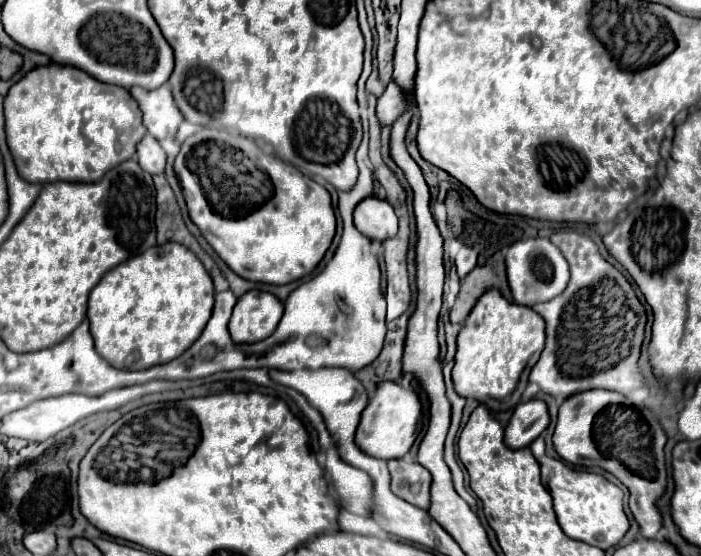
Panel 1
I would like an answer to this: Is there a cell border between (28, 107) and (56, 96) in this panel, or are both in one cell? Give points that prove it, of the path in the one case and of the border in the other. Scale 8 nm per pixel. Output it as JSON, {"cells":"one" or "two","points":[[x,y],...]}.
{"cells":"one","points":[[42,110]]}

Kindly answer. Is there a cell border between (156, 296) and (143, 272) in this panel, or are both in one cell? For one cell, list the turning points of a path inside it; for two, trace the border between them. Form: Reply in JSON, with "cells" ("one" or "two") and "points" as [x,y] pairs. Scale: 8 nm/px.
{"cells":"one","points":[[142,287]]}

